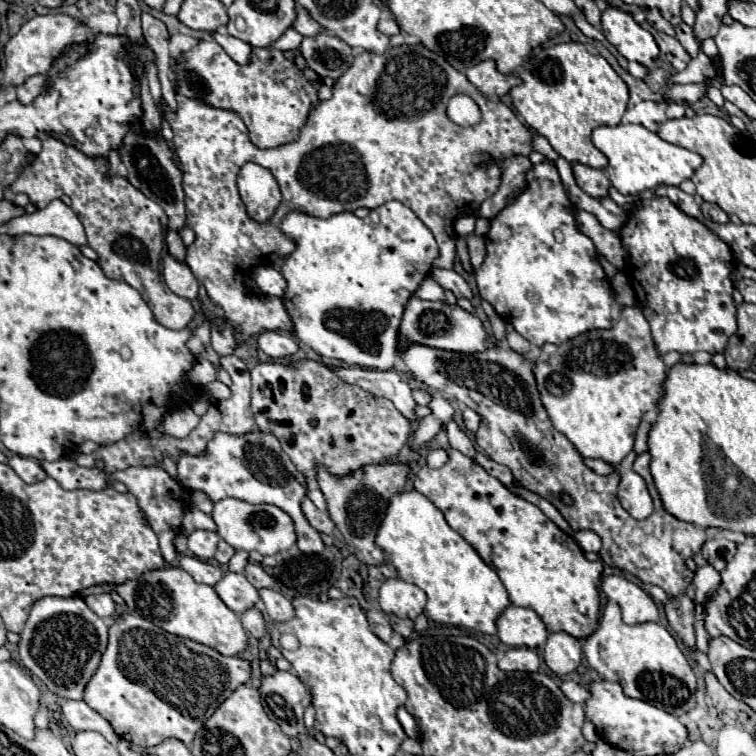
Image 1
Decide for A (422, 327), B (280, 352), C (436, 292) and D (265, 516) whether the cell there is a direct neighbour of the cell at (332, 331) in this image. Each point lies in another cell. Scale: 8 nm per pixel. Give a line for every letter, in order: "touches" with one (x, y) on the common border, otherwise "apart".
A: touches (400, 323)
B: touches (296, 339)
C: touches (420, 285)
D: apart

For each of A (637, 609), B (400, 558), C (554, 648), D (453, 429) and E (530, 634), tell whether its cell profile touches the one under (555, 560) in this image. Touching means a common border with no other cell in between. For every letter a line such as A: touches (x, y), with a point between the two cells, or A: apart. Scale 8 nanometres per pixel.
A: touches (601, 584)
B: touches (466, 540)
C: touches (567, 633)
D: touches (461, 452)
E: touches (534, 612)

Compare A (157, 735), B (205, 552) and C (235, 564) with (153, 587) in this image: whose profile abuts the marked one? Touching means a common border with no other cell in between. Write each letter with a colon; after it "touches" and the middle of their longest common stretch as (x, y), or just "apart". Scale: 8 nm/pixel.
A: touches (183, 636)
B: apart
C: apart

